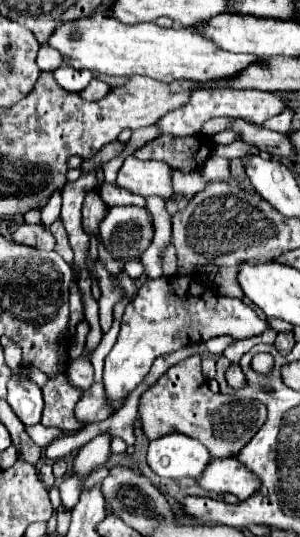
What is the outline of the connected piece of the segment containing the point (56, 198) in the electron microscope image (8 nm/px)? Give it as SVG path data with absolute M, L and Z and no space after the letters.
M56 191L56 193L52 195L52 199L48 201L48 205L42 209L42 213L40 213L40 223L42 223L44 227L50 227L50 225L56 221L58 215L60 215L60 193Z

